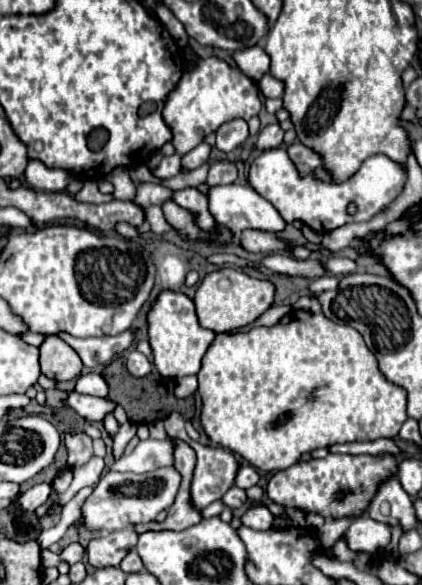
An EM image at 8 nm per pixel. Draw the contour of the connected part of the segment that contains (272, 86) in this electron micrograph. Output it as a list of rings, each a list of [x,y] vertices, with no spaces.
[[[266,73],[266,75],[258,81],[258,87],[260,87],[260,91],[262,91],[262,95],[264,95],[266,99],[268,99],[268,97],[282,97],[282,89],[284,89],[282,81],[274,79],[270,73]]]

